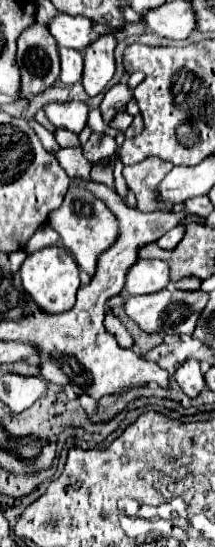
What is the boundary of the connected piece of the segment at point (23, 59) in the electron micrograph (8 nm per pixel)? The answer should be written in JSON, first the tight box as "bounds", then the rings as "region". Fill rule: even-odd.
{"bounds":[17,23,59,97],"region":[[[33,23],[17,39],[17,63],[21,71],[21,97],[33,97],[59,77],[57,43],[51,33]]]}

